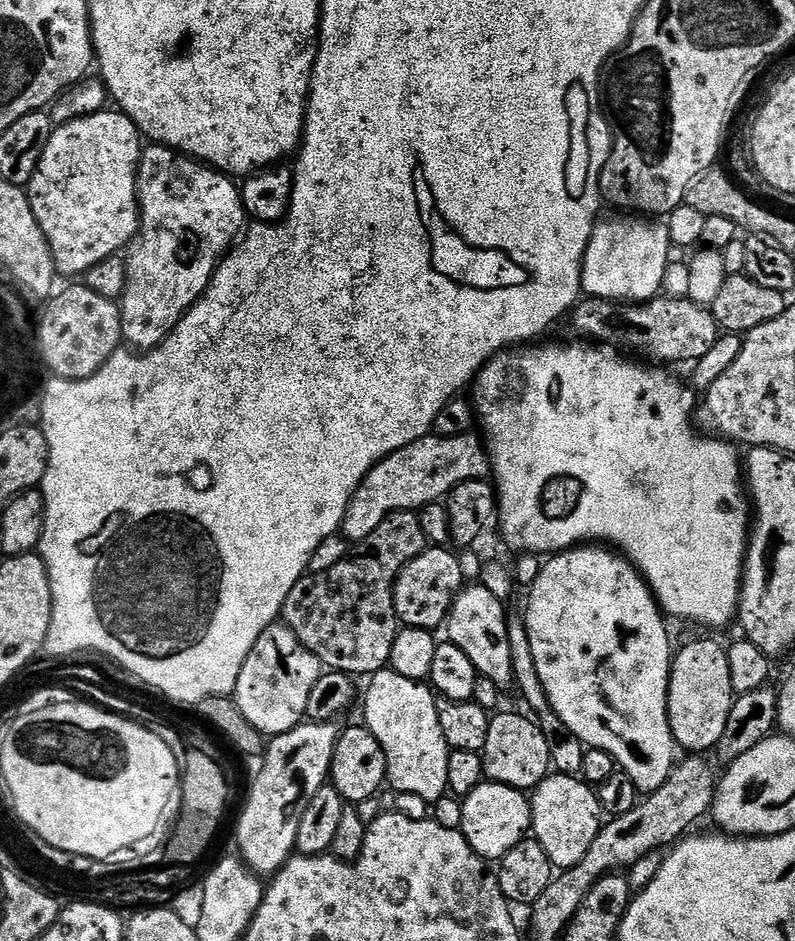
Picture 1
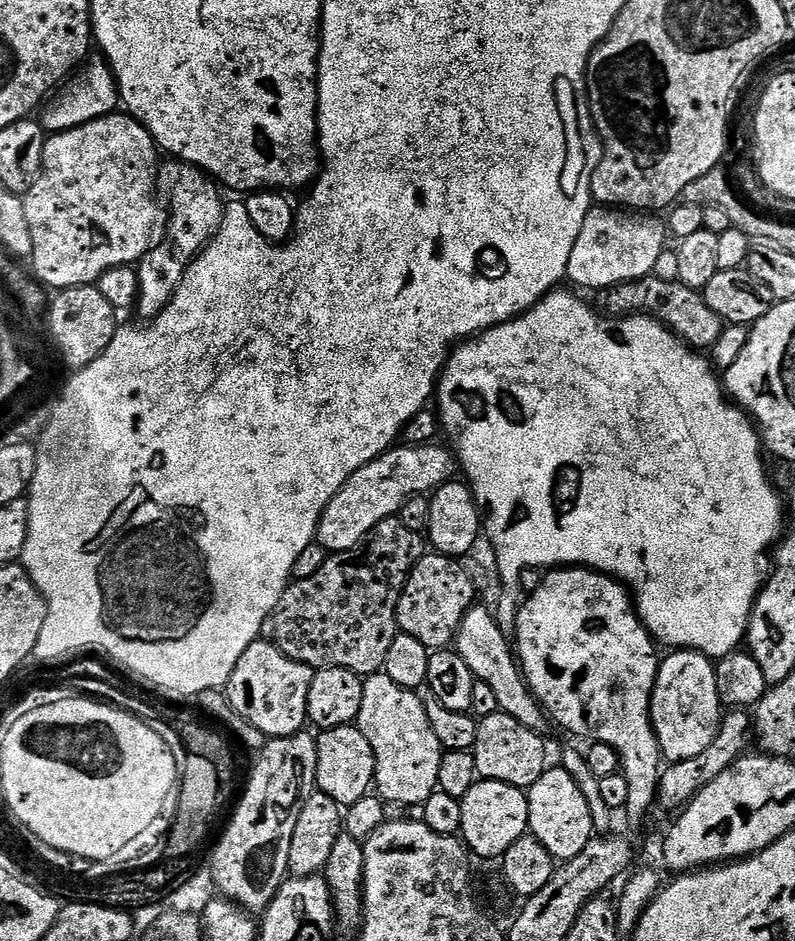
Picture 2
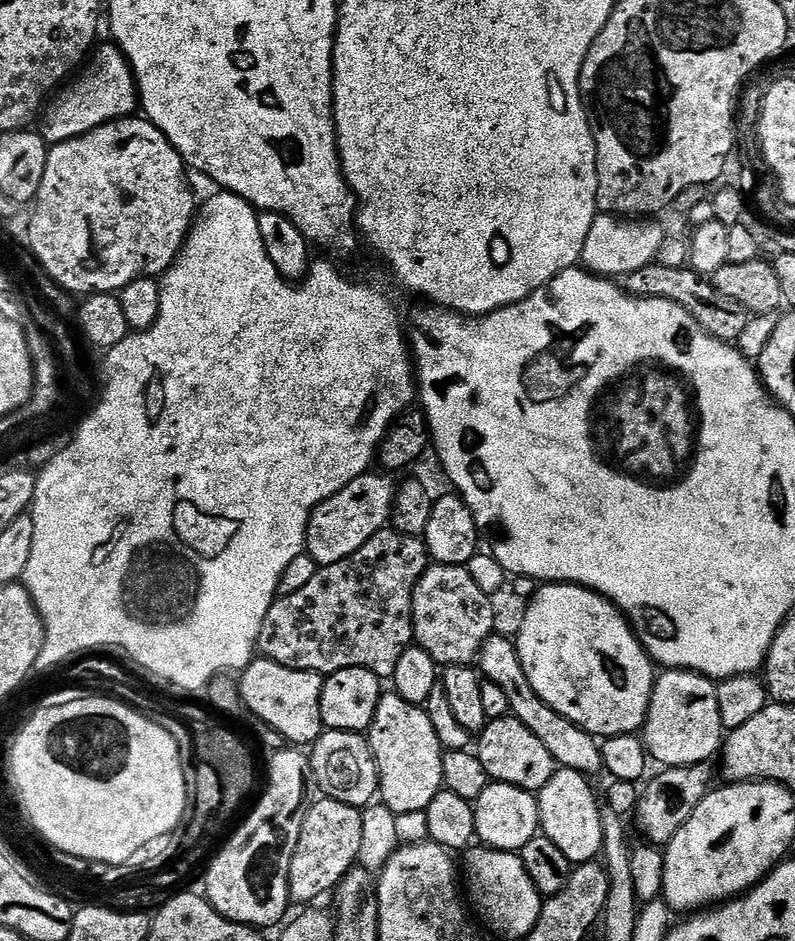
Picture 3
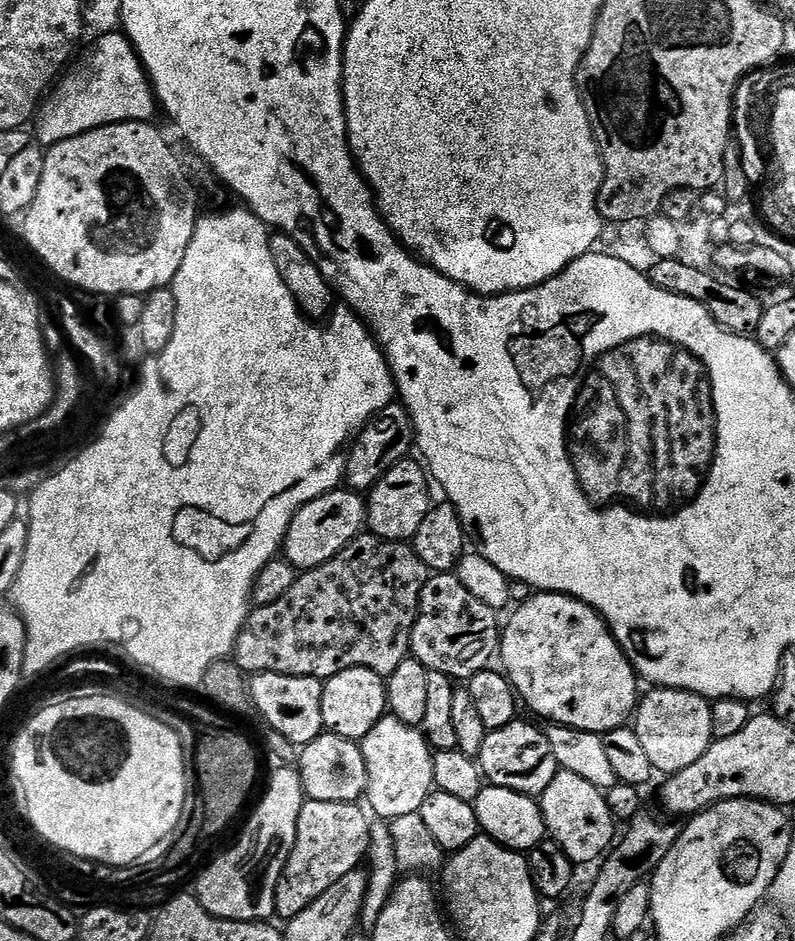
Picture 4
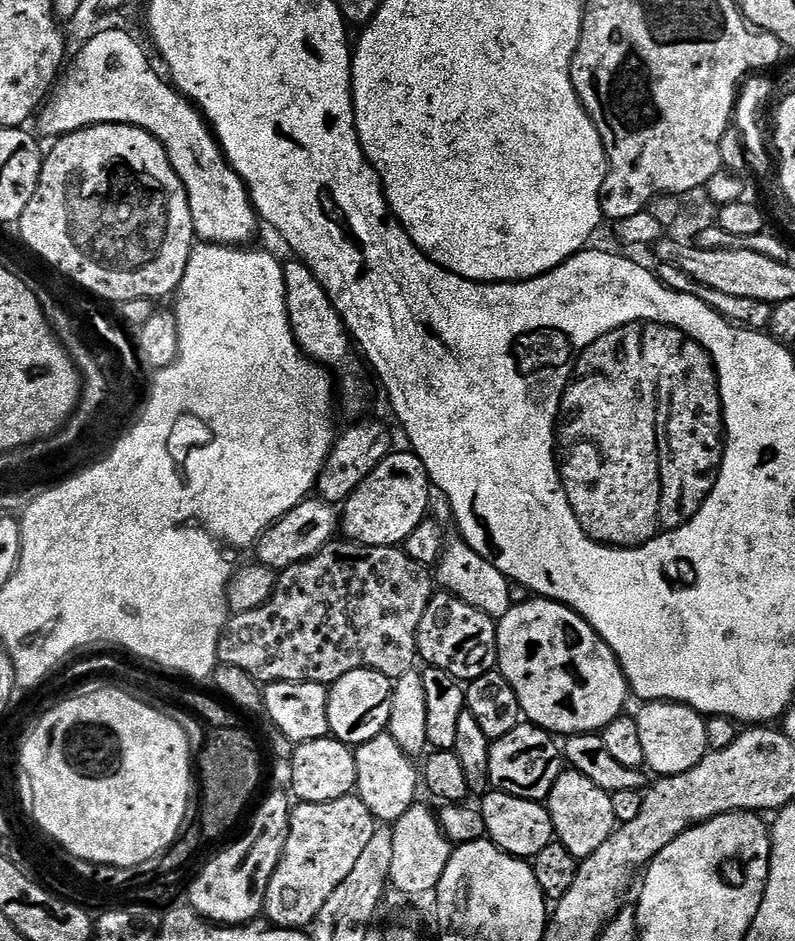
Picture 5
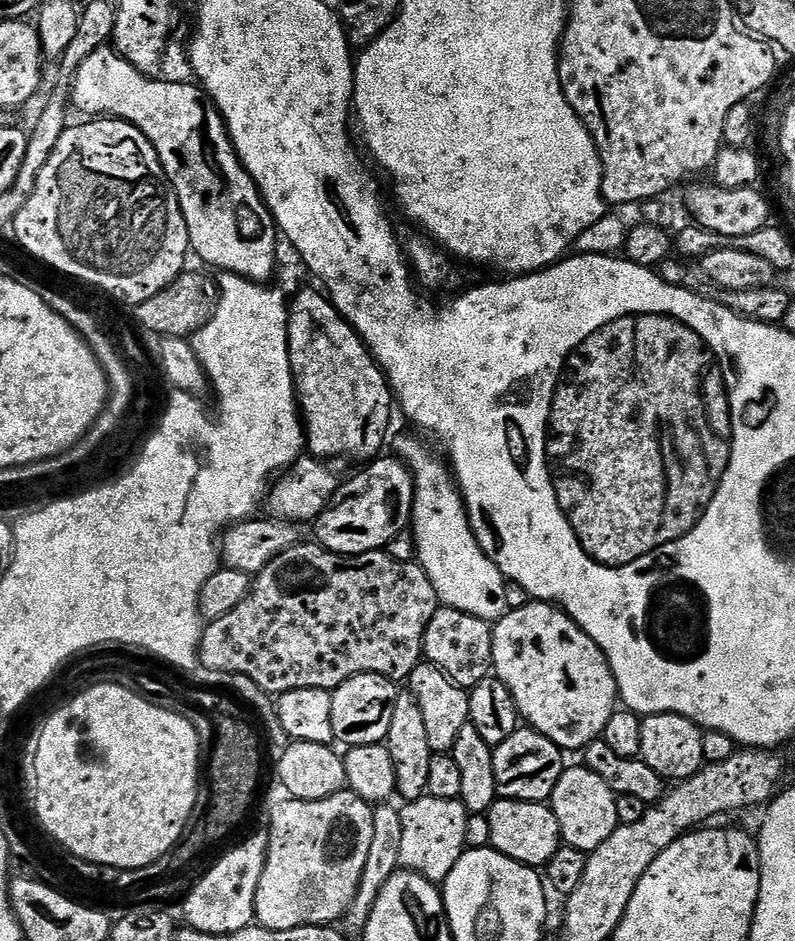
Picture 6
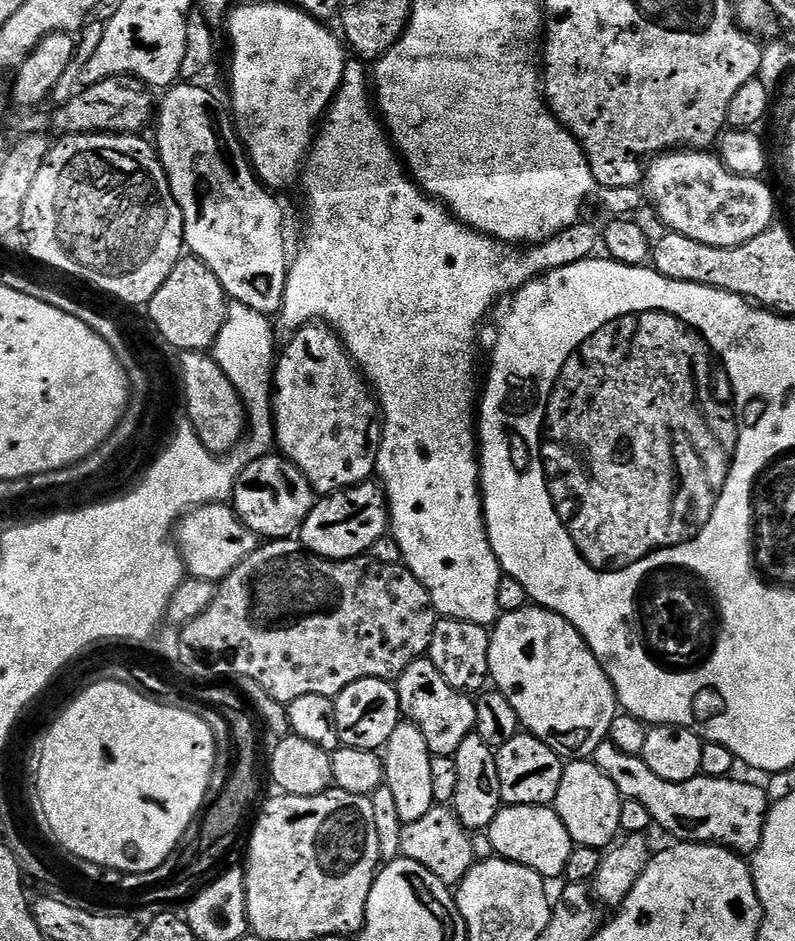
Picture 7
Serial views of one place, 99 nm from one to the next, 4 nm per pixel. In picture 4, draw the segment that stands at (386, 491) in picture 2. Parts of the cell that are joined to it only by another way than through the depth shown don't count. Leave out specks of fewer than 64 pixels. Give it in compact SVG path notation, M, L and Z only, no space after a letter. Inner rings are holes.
M351 490L327 492L302 506L292 515L284 535L283 559L297 570L317 568L334 558L349 542L366 528L366 500L361 493Z

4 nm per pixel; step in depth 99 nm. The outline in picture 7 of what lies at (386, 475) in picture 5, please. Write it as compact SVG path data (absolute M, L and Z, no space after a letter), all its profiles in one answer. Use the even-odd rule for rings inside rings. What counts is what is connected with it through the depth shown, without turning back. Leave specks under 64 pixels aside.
M369 482L321 496L300 527L298 539L307 552L327 560L352 560L368 554L390 528L388 497L379 483Z

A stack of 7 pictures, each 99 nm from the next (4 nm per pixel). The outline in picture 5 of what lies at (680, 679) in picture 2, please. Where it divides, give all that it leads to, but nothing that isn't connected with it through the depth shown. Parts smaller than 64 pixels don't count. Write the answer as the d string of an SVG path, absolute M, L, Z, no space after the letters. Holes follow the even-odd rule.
M670 700L644 702L639 707L640 713L636 712L634 717L638 726L639 741L642 742L644 764L652 767L656 771L657 777L682 774L686 770L698 766L698 762L702 762L702 758L708 755L710 749L707 740L707 719L699 712L685 704L674 704Z

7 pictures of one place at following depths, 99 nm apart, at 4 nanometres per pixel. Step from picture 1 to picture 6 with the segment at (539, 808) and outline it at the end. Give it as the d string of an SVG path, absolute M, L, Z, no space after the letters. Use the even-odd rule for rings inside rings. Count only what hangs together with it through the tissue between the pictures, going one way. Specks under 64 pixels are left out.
M583 766L565 767L563 774L552 791L550 807L554 818L558 818L560 835L563 843L570 848L577 848L582 853L593 852L614 830L620 827L618 809L614 807L617 795L598 778L590 769Z

